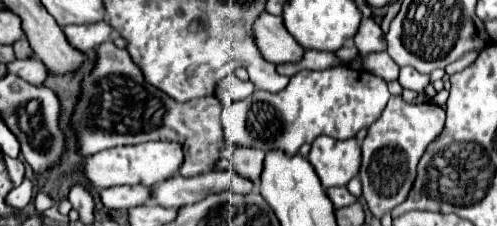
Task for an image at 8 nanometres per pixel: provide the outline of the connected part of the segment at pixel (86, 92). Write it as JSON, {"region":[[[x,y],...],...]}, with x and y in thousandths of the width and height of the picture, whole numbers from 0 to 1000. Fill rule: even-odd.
{"region":[[[213,186],[201,195],[189,230],[193,274],[165,354],[161,425],[141,531],[161,690],[181,690],[221,646],[286,637],[298,628],[298,611],[314,611],[366,637],[370,717],[358,752],[366,779],[394,779],[398,761],[414,761],[435,708],[443,708],[447,460],[431,425],[354,451],[330,407],[302,389],[302,372],[286,354],[286,319],[270,301],[270,274],[249,212],[233,212],[225,186]]]}

